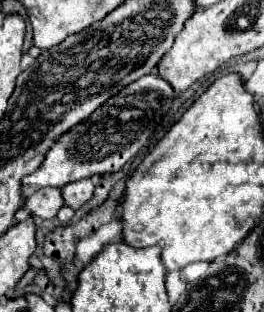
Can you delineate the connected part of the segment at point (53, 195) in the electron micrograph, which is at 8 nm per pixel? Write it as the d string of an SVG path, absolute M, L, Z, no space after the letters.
M56 187L38 189L38 191L32 193L32 195L26 199L26 203L24 203L24 207L28 207L30 213L32 213L34 217L40 217L40 219L54 219L62 205L64 205L62 193L60 193L60 189L56 189Z

